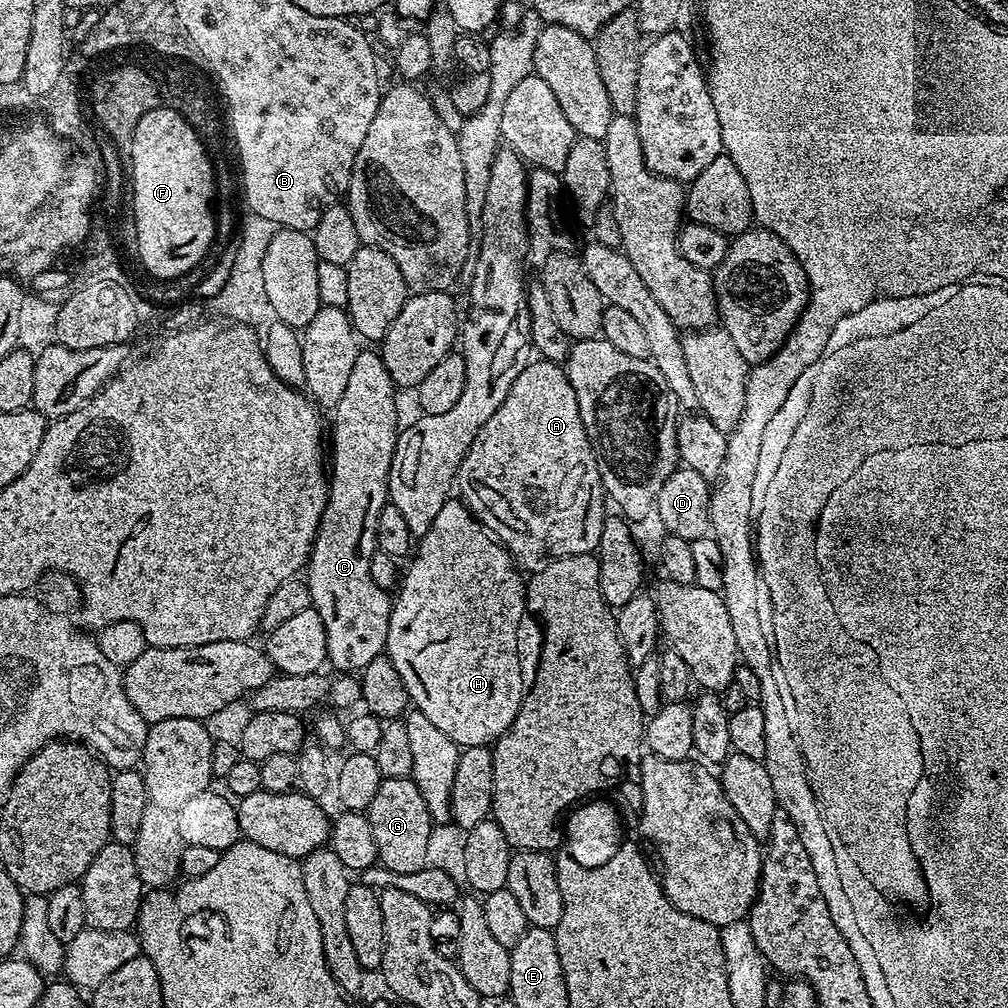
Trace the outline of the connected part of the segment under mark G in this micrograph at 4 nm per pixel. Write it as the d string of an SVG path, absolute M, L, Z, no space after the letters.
M411 778L381 779L378 794L374 794L374 802L370 802L366 815L370 830L374 830L374 846L378 846L376 859L380 866L395 874L409 874L424 868L427 862L426 844L434 821Z

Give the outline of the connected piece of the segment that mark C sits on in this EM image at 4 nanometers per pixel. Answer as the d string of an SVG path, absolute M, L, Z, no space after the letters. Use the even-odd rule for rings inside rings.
M362 350L355 359L346 390L330 416L332 440L330 436L328 501L306 565L306 579L312 595L312 607L322 618L322 626L326 626L327 663L333 664L336 670L344 674L359 673L368 665L370 658L378 658L385 651L388 642L393 597L389 590L374 584L370 564L371 556L377 551L378 514L390 500L388 475L398 435L396 395L398 389L390 378L390 370L386 370L386 362L380 357L379 351Z

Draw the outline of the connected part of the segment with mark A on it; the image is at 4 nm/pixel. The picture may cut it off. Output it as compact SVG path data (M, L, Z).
M536 358L522 369L518 378L514 378L514 386L510 386L510 394L506 394L502 406L498 406L498 410L490 414L490 422L486 422L486 426L478 430L478 438L474 438L470 450L462 458L460 468L456 471L454 484L458 492L460 488L458 496L462 503L471 510L473 516L484 525L485 529L504 545L521 569L539 569L545 562L558 556L595 553L598 542L602 538L602 526L606 519L606 511L604 512L606 493L604 484L600 481L600 471L596 465L596 456L592 452L592 444L582 426L582 414L578 410L578 398L574 394L574 386L570 386L567 371L559 363Z

